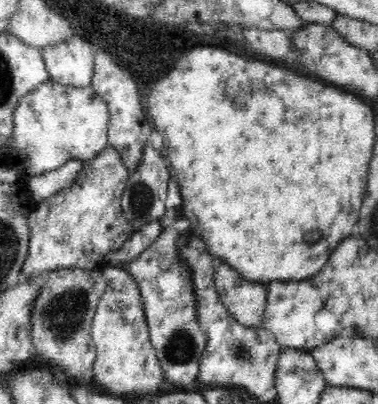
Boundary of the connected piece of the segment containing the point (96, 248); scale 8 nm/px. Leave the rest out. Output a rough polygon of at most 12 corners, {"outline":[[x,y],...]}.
{"outline":[[111,145],[29,213],[19,282],[101,270],[133,235]]}

